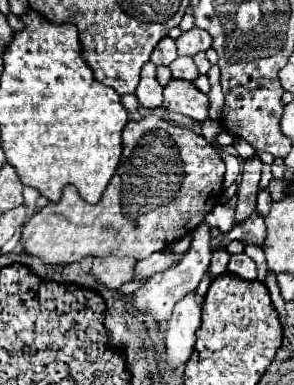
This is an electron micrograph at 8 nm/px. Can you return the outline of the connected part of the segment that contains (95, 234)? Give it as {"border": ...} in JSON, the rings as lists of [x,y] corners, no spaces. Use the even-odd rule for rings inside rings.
{"border":[[[147,114],[143,120],[129,122],[125,126],[121,164],[111,178],[103,200],[99,204],[87,204],[73,186],[65,186],[67,190],[63,190],[63,196],[57,204],[45,206],[25,222],[21,230],[23,250],[41,258],[49,266],[73,264],[85,256],[129,256],[135,260],[147,258],[157,250],[169,248],[205,220],[205,216],[221,200],[223,174],[225,162],[201,134],[179,128],[155,114]]]}

